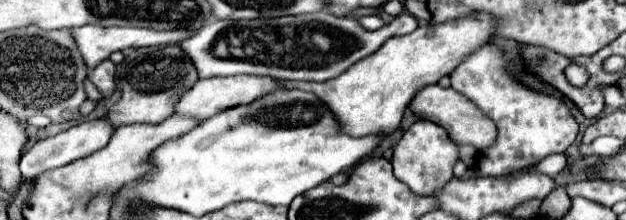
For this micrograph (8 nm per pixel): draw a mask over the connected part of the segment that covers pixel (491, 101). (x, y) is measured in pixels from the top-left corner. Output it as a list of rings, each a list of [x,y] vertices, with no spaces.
[[[486,44],[486,46],[478,48],[476,52],[472,52],[470,56],[466,56],[466,60],[460,62],[450,72],[450,82],[452,82],[450,86],[456,92],[468,96],[488,118],[494,120],[494,124],[498,128],[498,138],[496,138],[494,146],[478,154],[478,162],[476,162],[476,168],[474,168],[474,172],[478,176],[506,176],[506,174],[512,174],[512,172],[530,168],[530,166],[538,164],[540,160],[544,160],[550,154],[564,152],[576,140],[578,124],[572,118],[568,106],[562,100],[558,100],[558,98],[552,98],[552,96],[534,92],[534,90],[522,86],[520,82],[516,82],[508,74],[508,70],[506,70],[506,58],[504,58],[502,50],[498,46],[494,46],[494,44]]]

